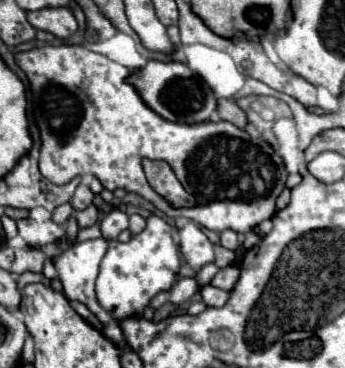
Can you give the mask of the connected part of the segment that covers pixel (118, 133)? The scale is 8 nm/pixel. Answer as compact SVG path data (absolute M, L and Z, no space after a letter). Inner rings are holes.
M44 45L34 47L30 51L16 55L18 67L26 73L32 89L34 99L34 115L40 127L40 173L56 183L64 185L76 175L94 175L104 185L104 189L126 189L132 193L142 195L144 199L152 201L160 211L168 213L170 217L188 217L212 231L232 229L236 233L252 233L252 227L270 219L274 215L274 201L282 193L286 183L286 171L282 159L274 153L268 141L254 139L244 131L234 127L226 121L210 121L200 125L184 125L184 123L170 123L156 115L152 109L144 105L140 95L134 91L132 85L124 83L124 77L130 73L126 67L114 63L112 59L94 53L82 45ZM142 159L164 159L174 169L178 181L186 187L188 193L196 197L202 207L190 209L174 209L162 197L150 189L144 171Z

